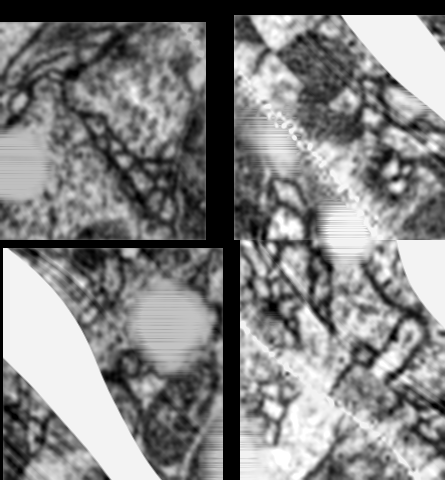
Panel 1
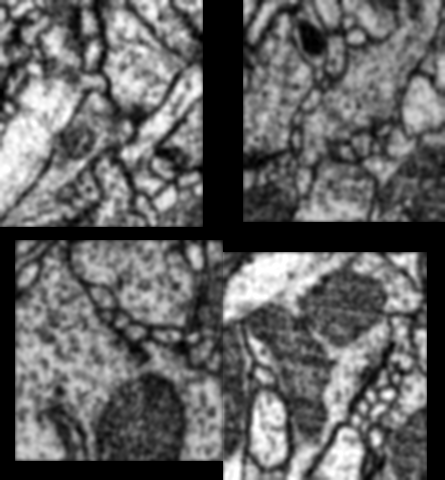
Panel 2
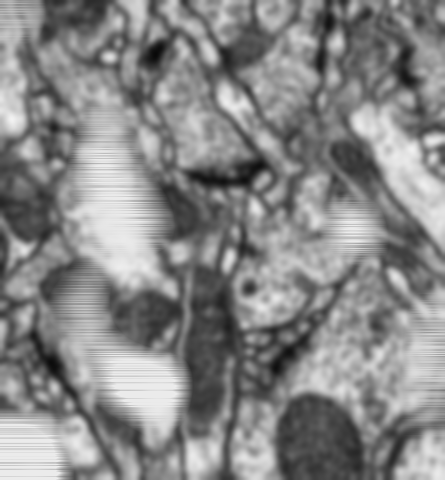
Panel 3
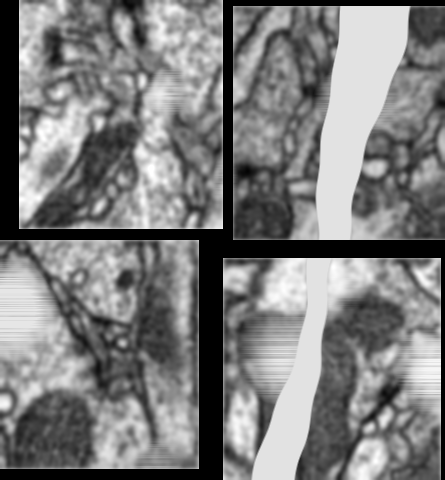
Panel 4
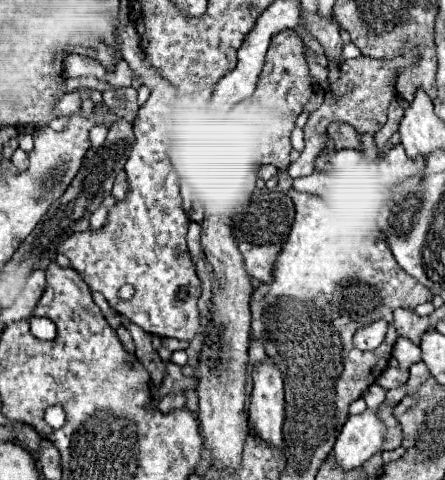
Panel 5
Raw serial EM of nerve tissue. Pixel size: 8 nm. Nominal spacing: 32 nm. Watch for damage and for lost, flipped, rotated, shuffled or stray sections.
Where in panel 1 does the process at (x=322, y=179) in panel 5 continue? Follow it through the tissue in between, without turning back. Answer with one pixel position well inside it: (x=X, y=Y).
(x=34, y=432)

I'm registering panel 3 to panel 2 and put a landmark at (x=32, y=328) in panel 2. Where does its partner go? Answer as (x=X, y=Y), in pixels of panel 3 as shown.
(x=393, y=331)

